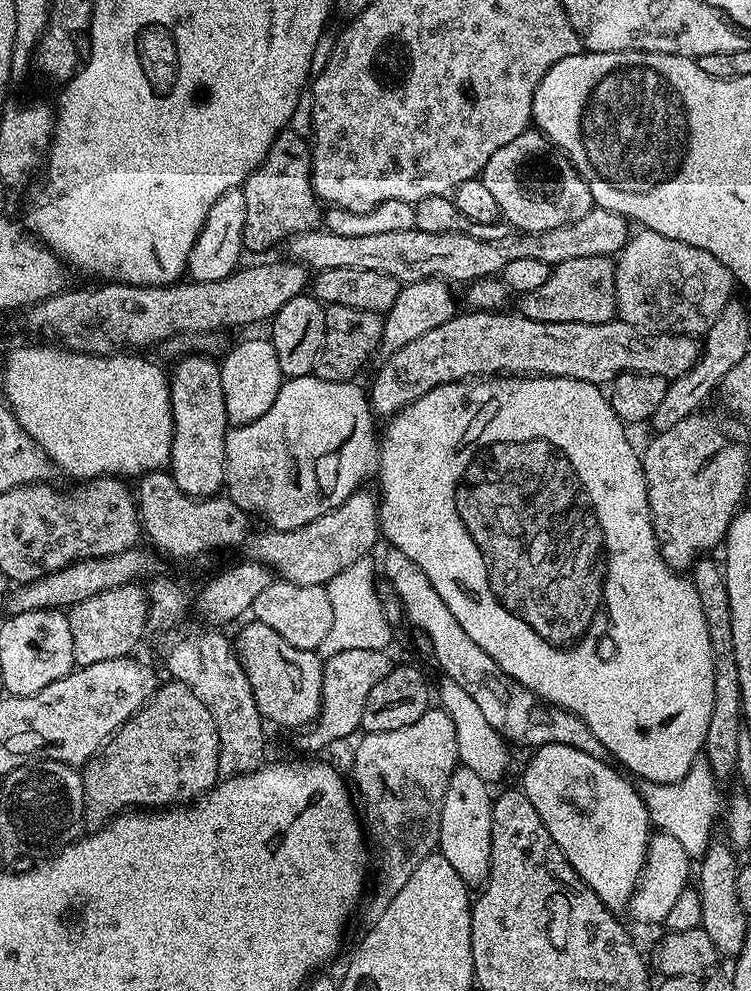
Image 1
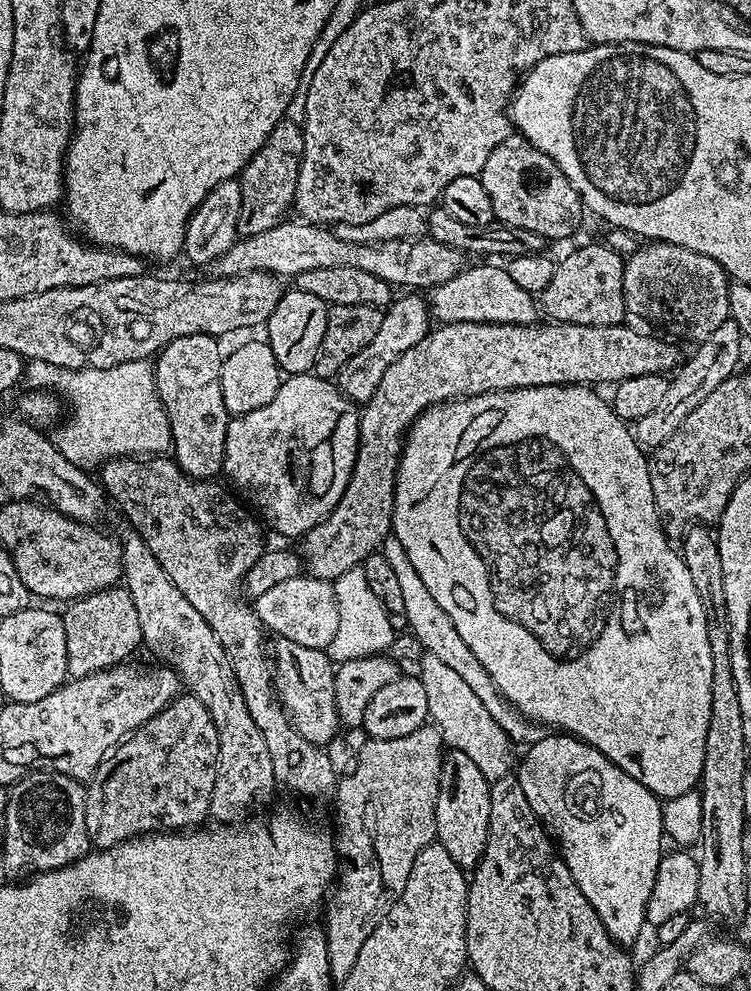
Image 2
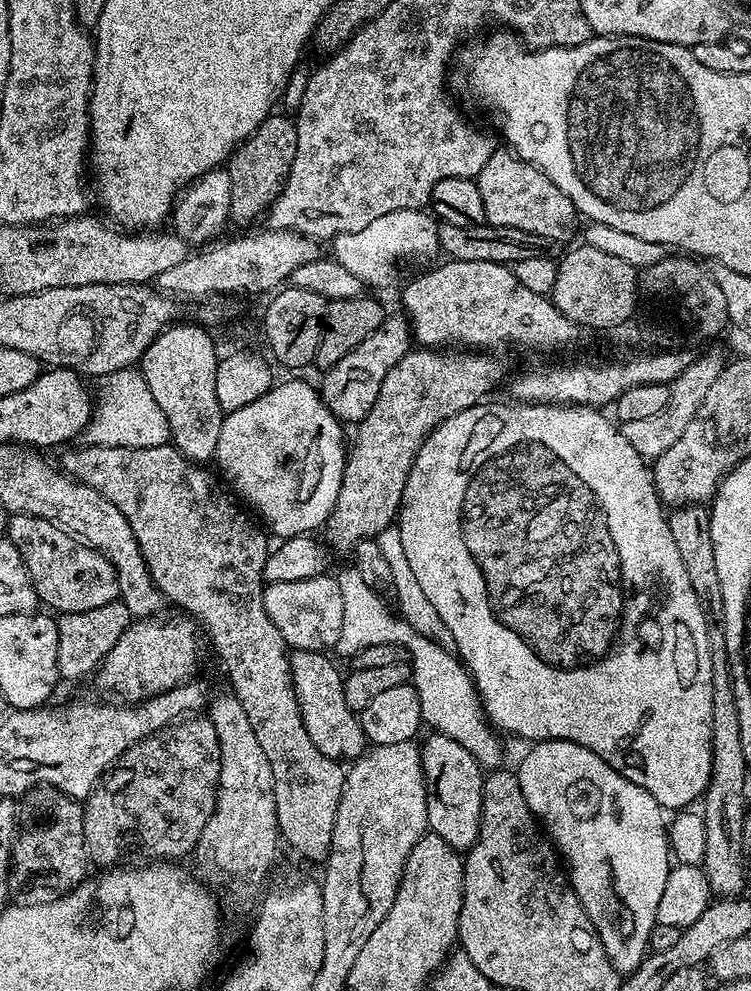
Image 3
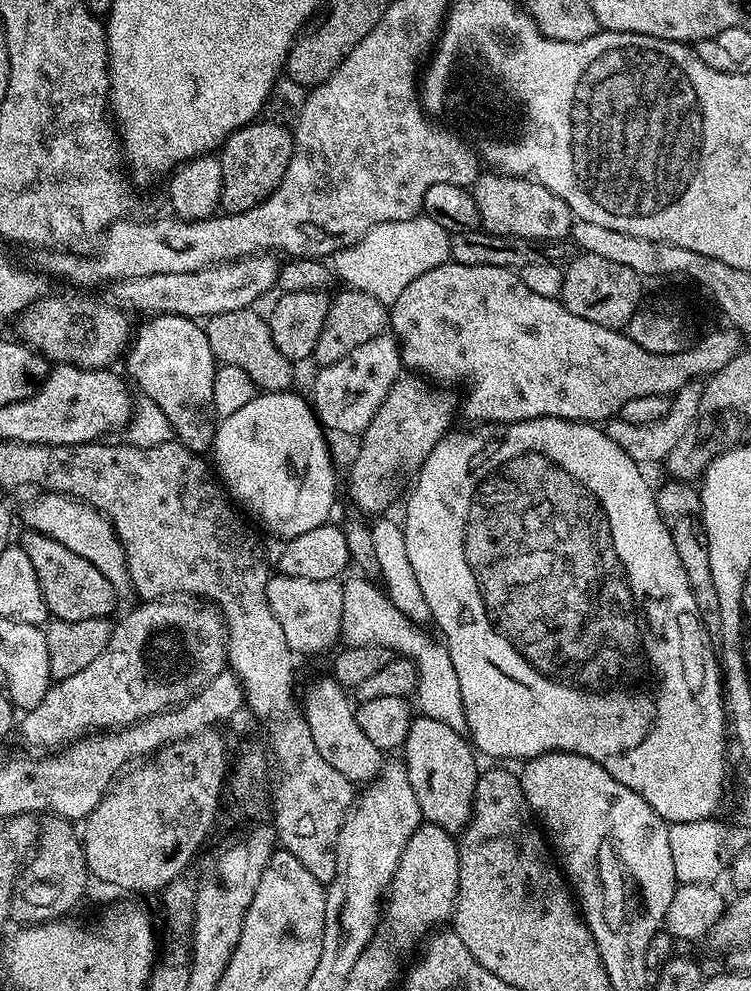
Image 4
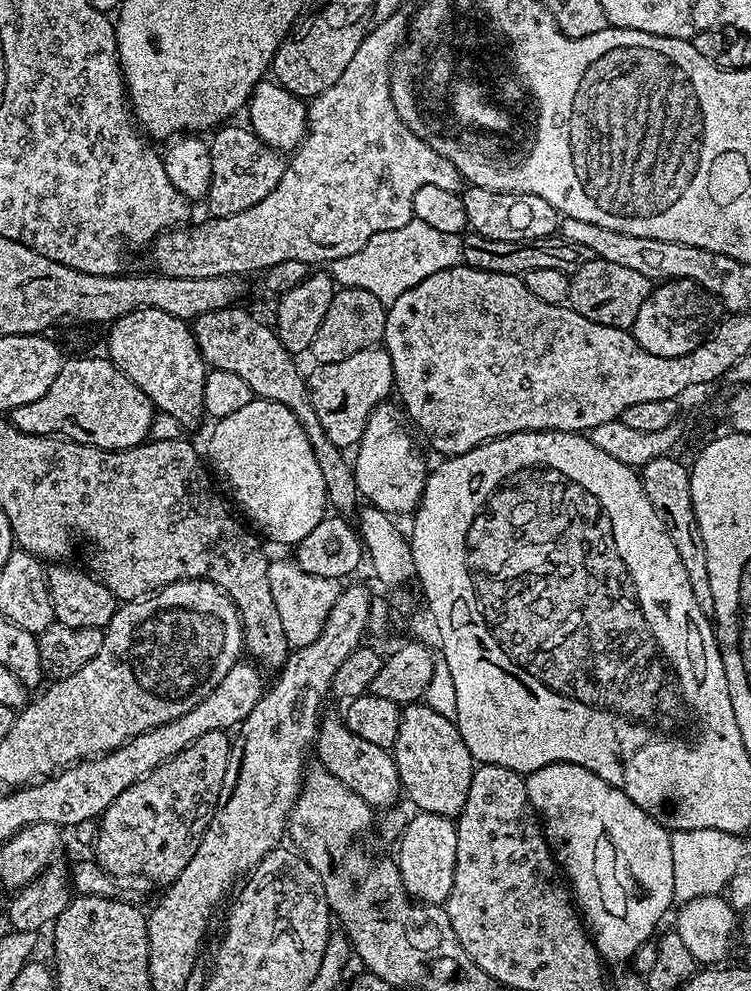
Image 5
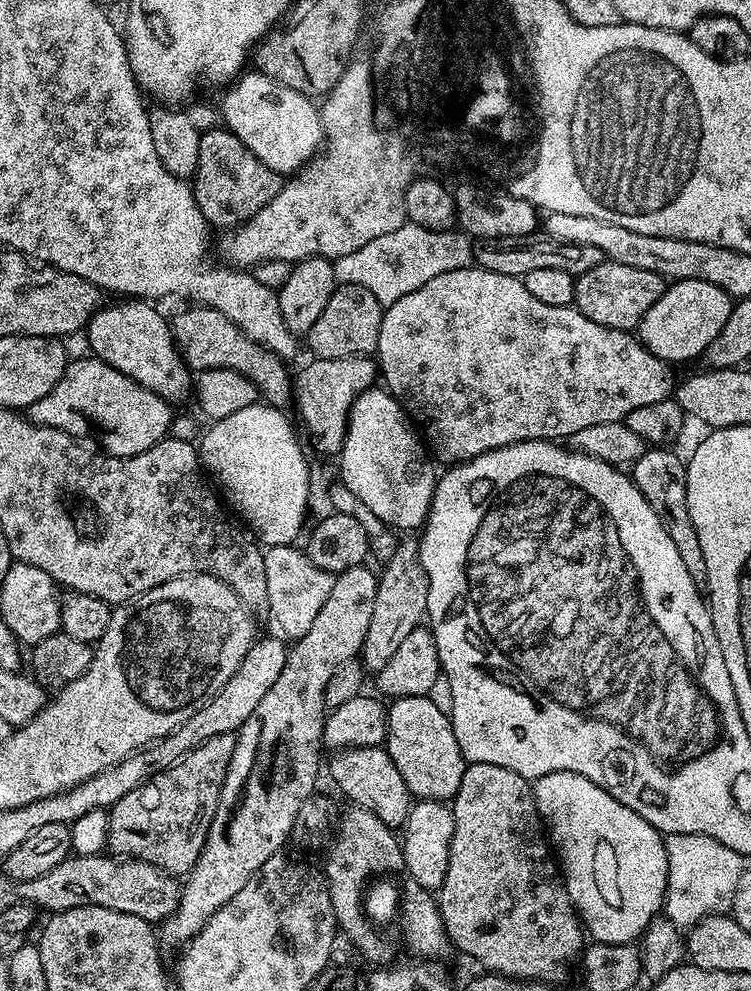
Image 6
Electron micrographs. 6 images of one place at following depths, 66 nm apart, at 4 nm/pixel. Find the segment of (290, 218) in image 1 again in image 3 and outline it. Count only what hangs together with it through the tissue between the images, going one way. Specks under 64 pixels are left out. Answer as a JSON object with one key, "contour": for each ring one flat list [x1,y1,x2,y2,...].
{"contour":[[273,114,266,117,262,126,232,153,226,164,230,174,230,220,235,224,252,224,263,217,272,203,282,194,290,166,294,166,294,154,298,150,298,130,291,115]]}

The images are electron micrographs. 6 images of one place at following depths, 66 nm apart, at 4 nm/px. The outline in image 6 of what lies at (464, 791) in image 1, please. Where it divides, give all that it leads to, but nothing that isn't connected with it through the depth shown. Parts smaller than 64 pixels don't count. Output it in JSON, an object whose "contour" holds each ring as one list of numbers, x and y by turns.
{"contour":[[426,695,392,700,387,705,387,717,386,747,408,791,416,800,451,801,462,786,466,761,462,750,458,750,458,738,454,738,449,713,438,710,438,706,434,706,432,699]]}

